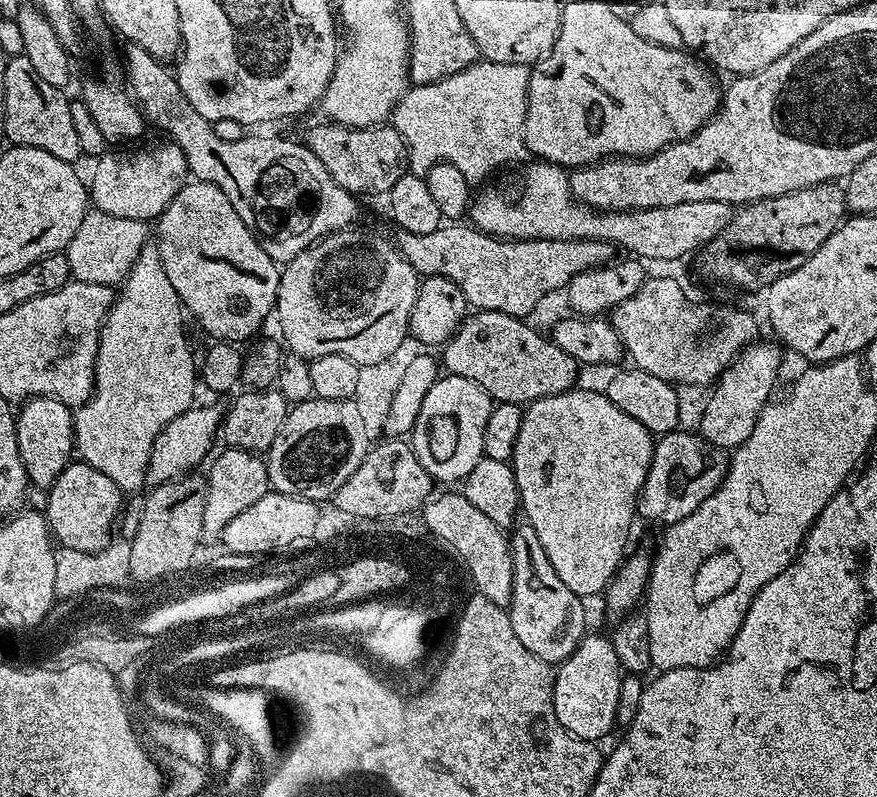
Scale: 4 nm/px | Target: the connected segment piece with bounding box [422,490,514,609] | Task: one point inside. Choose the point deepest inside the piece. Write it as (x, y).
(483, 548)

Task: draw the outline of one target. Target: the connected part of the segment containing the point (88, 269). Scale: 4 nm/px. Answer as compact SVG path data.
M95 208L84 217L78 233L68 244L66 255L71 266L71 277L94 285L115 287L132 270L132 263L142 246L149 243L149 225L142 220L116 218Z

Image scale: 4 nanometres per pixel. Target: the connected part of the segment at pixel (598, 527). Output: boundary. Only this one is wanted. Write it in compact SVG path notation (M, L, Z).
M573 390L557 396L535 400L524 408L522 430L510 461L520 493L519 507L526 514L527 523L534 526L554 574L581 598L599 597L608 587L616 569L625 559L624 547L632 532L632 519L637 519L636 500L650 470L654 437L634 422L630 414L622 414L603 391Z

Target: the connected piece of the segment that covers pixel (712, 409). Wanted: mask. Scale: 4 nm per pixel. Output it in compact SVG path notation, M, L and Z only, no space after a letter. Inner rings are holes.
M753 342L741 351L732 363L721 373L711 389L712 397L700 412L698 435L708 444L725 450L735 450L754 434L762 410L773 399L772 386L780 376L779 343L760 344Z

